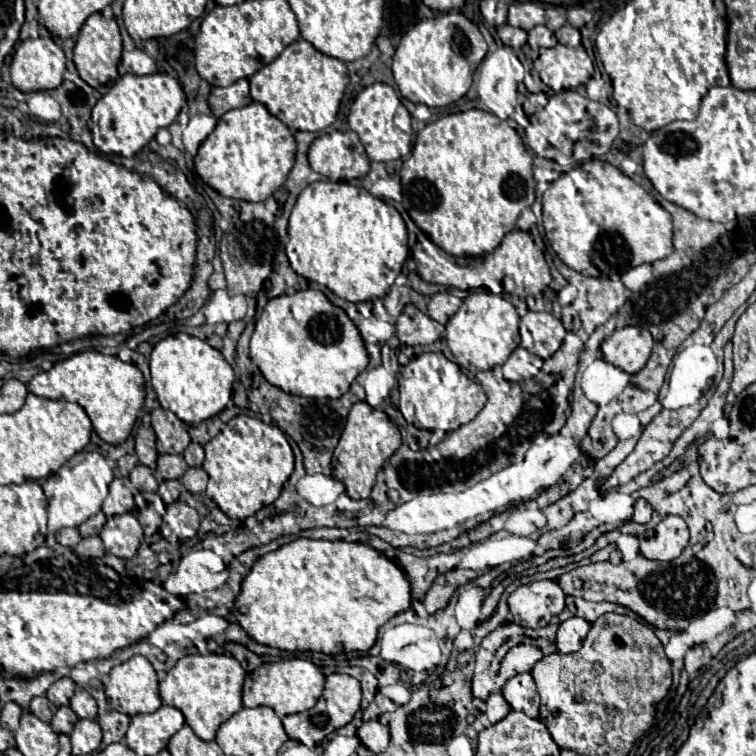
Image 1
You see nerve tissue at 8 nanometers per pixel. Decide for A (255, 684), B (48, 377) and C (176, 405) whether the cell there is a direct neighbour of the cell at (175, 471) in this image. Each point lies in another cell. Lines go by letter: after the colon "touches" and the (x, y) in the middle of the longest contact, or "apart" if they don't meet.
A: apart
B: apart
C: apart

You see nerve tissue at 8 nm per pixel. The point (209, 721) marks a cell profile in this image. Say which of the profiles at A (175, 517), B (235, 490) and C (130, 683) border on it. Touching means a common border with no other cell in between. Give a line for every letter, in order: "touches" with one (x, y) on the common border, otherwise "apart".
A: apart
B: apart
C: touches (159, 694)

